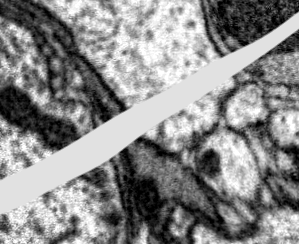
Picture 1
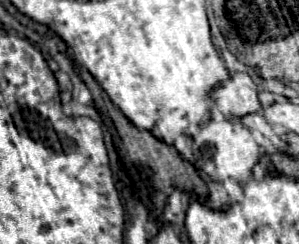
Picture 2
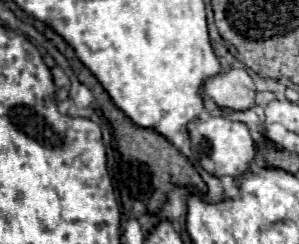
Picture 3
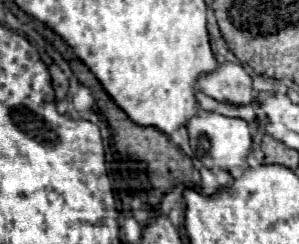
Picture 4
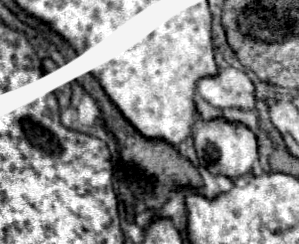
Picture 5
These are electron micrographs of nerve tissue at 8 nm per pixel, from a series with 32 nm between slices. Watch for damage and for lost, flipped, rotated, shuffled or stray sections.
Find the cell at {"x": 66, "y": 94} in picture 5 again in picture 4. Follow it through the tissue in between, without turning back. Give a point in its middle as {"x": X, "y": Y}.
{"x": 60, "y": 82}

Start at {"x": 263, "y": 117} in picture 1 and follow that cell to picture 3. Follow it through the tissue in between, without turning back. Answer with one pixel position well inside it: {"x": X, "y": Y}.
{"x": 235, "y": 90}

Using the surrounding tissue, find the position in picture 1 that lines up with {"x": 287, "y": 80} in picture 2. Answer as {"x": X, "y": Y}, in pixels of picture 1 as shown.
{"x": 294, "y": 85}

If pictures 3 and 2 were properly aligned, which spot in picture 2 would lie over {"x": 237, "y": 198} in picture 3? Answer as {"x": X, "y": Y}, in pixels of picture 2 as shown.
{"x": 236, "y": 199}

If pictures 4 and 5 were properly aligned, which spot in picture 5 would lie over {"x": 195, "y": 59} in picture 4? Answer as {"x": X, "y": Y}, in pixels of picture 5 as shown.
{"x": 200, "y": 67}

